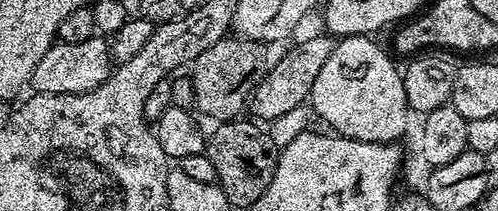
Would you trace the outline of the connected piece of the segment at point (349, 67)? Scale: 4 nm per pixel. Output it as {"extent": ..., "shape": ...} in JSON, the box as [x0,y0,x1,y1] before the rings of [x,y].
{"extent":[309,36,407,143],"shape":[[[370,36],[344,37],[336,44],[334,51],[329,55],[324,67],[317,74],[313,82],[309,98],[310,108],[314,116],[324,121],[328,130],[334,131],[340,137],[368,141],[369,143],[398,142],[399,136],[407,129],[407,106],[403,74],[400,66],[391,62],[392,54],[382,49]]]}

